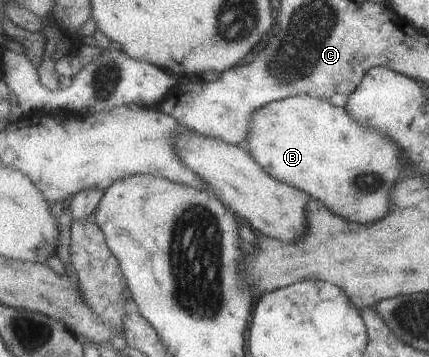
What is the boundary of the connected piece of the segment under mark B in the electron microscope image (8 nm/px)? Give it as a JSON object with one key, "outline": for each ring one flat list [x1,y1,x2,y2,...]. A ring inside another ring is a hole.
{"outline":[[310,96,303,97,288,97,274,103,267,104,266,107,260,107,254,114,254,119,251,120,251,135,247,136,243,147,251,154,251,157,276,180,282,181,286,184,292,185,306,194,310,195,312,199,323,202,332,212,336,212,338,216,344,216,344,220,352,220,352,222,370,222,370,220,382,220,386,216,386,212,391,210,391,192,394,186,399,182,400,178,405,178,409,175,412,169,408,164,412,164,407,160,406,153,403,149,386,134,381,133,379,129,364,128,360,126,356,120,350,118,348,111,343,108,338,108,329,101,320,100,319,98,310,98]]}

